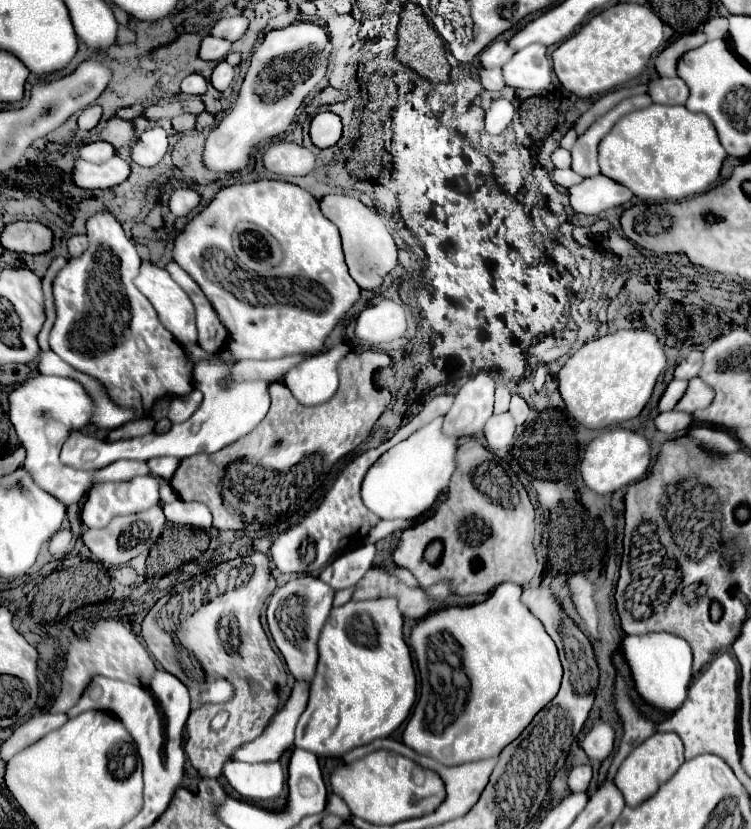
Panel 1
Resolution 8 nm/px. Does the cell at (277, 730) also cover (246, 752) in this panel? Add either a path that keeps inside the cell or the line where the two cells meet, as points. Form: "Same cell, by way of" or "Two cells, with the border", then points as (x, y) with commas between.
Same cell, by way of (262, 746)

